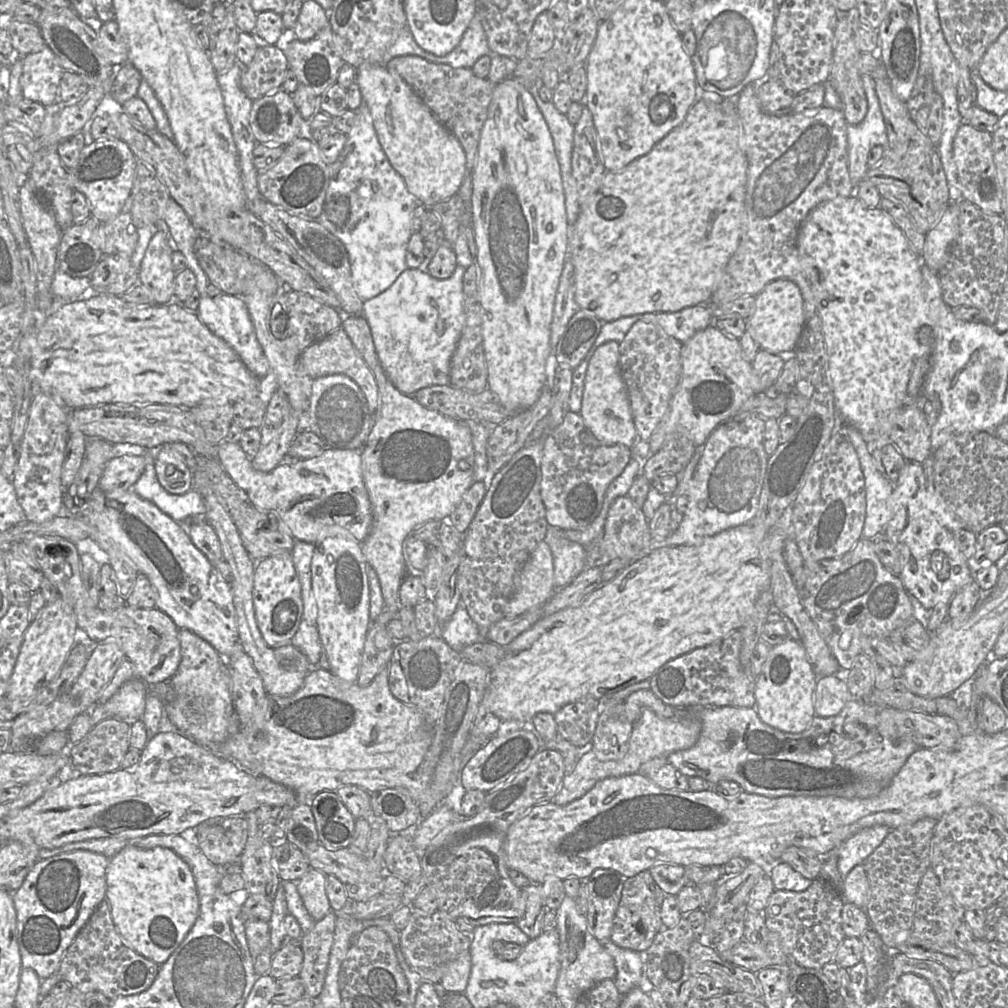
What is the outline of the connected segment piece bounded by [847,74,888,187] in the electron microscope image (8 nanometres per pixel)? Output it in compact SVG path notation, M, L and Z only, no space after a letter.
M861 75L867 99L867 113L861 123L847 123L848 172L854 187L858 186L868 169L867 157L876 145L887 146L888 138L879 100L875 91L875 79Z

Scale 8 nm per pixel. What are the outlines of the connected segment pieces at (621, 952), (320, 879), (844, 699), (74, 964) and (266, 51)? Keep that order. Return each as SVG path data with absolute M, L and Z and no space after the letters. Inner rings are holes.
M611 940L600 941L604 949L612 956L616 966L614 983L621 995L635 987L642 987L644 963L639 952L621 948Z
M310 867L303 877L294 881L305 908L316 922L332 910L325 890L326 877Z
M843 671L837 675L818 677L814 692L815 715L831 717L839 714L852 698Z
M103 900L65 951L56 974L83 995L97 991L113 999L148 989L159 967L154 961L138 954L120 935L111 917L109 902Z
M256 34L258 49L251 63L243 67L240 86L252 100L281 89L288 70L285 53L276 45L263 43Z

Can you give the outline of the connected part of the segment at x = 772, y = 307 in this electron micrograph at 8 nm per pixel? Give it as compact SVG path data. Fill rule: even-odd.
M788 279L770 282L756 295L755 311L746 321L747 330L758 342L760 349L781 356L793 355L807 321L804 316L804 300L799 287Z

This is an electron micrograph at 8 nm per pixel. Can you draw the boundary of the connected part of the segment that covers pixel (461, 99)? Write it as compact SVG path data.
M397 56L387 64L392 74L399 75L419 96L435 117L460 142L466 156L466 175L472 173L477 160L481 131L488 115L494 86L487 78L475 76L469 68L453 68L430 62L420 56Z

